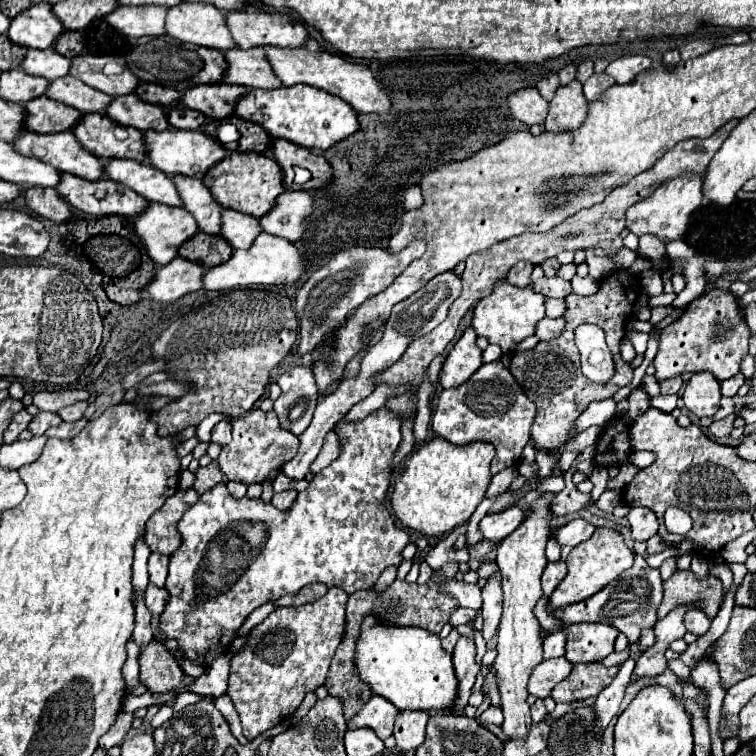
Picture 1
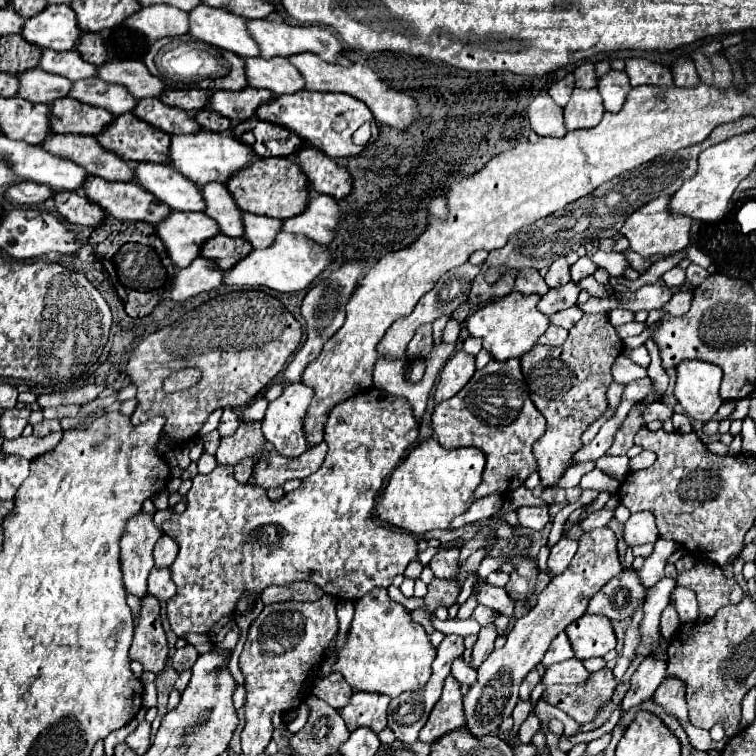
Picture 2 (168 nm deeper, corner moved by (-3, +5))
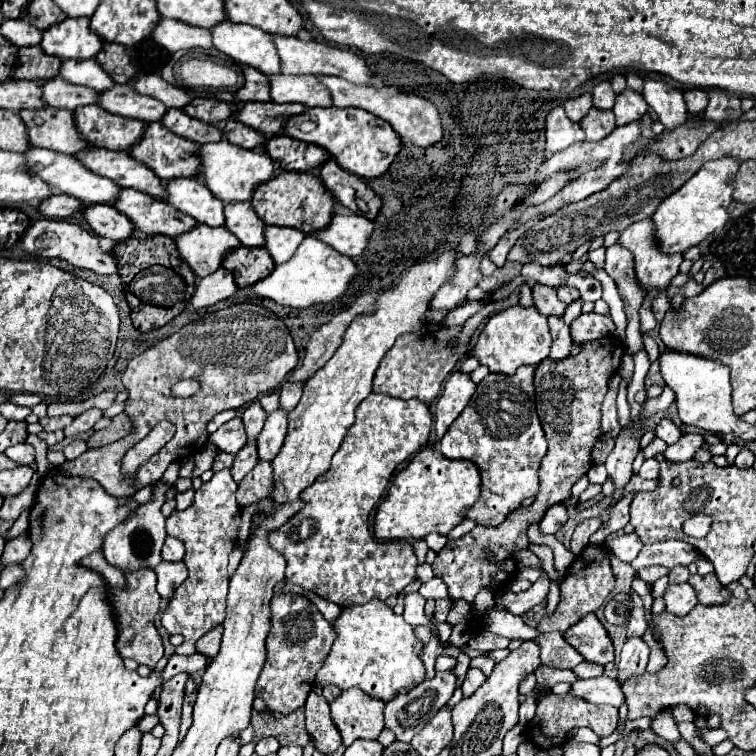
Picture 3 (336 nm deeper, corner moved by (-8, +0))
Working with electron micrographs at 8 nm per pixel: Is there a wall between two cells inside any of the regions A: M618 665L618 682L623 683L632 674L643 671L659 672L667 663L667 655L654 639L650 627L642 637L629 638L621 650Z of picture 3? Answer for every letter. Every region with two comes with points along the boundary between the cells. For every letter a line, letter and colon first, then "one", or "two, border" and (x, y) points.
A: two, border (642, 637), (649, 650), (645, 670)

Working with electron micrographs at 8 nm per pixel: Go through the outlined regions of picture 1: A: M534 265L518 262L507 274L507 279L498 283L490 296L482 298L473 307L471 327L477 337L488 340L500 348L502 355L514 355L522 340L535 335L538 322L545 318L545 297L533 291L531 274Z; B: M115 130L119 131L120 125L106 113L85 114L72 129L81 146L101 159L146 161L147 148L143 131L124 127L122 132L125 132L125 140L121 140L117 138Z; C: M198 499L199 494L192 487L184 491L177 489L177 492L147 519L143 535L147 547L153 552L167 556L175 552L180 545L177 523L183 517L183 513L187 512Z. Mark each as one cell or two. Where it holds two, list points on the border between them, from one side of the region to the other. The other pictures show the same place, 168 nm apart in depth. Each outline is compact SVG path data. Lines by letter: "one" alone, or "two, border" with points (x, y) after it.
A: two, border (505, 280), (513, 286), (531, 287)
B: one
C: one

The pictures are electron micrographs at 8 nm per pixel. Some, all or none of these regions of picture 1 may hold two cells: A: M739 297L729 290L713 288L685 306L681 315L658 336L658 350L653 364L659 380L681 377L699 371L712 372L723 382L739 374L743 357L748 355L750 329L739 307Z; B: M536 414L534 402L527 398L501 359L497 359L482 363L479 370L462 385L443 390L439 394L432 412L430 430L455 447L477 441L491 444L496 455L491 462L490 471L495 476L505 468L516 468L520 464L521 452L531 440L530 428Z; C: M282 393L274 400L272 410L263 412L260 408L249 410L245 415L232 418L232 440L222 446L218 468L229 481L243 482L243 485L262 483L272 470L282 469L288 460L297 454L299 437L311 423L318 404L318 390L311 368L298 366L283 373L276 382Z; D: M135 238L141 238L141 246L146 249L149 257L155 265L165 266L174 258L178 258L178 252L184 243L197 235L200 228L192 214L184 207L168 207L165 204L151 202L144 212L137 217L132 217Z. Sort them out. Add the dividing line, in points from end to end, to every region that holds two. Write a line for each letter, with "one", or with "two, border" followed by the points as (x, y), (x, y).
A: one
B: one
C: two, border (272, 408), (279, 425), (297, 436)
D: one

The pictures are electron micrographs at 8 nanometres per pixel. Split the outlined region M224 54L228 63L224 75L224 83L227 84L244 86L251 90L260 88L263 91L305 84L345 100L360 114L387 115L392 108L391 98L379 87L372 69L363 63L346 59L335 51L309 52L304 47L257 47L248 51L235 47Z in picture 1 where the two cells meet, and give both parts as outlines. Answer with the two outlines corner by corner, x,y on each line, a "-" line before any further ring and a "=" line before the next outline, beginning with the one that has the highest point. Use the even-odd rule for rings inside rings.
235,47
224,54
228,63
224,83
251,90
275,91
282,88
282,79
273,71
264,47
251,48
250,51
=
264,47
264,50
276,76
282,79
283,86
294,87
297,84
305,84
319,88
345,100
354,110
364,115
387,115
391,111
391,98
379,87
372,69
363,63
346,59
335,51
309,52
304,47

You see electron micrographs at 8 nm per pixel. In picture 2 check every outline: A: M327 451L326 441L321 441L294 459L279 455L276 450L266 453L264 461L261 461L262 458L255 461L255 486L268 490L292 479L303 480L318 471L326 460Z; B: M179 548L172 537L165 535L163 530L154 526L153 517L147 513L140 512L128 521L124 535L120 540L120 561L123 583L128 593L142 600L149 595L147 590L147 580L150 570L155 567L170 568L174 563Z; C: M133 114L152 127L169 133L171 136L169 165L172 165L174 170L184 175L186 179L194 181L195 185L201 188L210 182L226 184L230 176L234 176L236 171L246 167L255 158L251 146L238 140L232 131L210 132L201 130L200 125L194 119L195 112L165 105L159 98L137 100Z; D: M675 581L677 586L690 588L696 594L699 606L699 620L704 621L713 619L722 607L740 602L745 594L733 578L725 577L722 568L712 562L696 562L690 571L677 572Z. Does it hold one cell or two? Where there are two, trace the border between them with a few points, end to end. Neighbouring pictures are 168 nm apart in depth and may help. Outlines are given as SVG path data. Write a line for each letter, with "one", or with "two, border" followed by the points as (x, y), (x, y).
A: one
B: two, border (163, 532), (154, 543), (152, 550), (152, 560), (155, 565)
C: two, border (200, 130), (189, 133), (175, 133), (171, 136)
D: one

